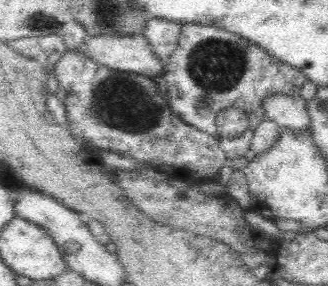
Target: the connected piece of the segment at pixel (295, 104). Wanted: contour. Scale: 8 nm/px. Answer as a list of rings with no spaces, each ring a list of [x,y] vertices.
[[[271,94],[262,101],[267,118],[275,122],[283,131],[311,133],[311,118],[307,101],[301,96]]]

